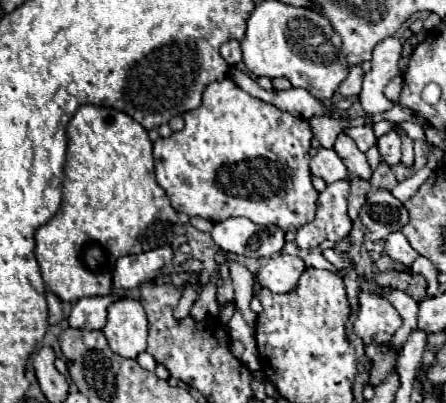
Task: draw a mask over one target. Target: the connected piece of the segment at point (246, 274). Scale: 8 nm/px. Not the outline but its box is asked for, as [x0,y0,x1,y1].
[231,262,257,328]

